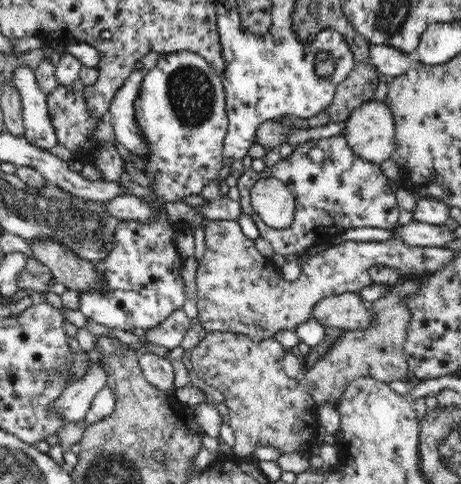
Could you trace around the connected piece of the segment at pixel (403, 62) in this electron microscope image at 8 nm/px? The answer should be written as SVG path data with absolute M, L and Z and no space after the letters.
M370 44L370 60L376 71L389 78L405 75L413 64L413 58L406 52L385 44Z

